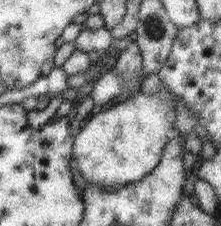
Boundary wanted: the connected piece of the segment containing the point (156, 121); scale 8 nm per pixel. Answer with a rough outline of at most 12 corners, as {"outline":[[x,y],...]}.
{"outline":[[135,93],[91,116],[72,156],[112,190],[159,164],[174,107]]}

